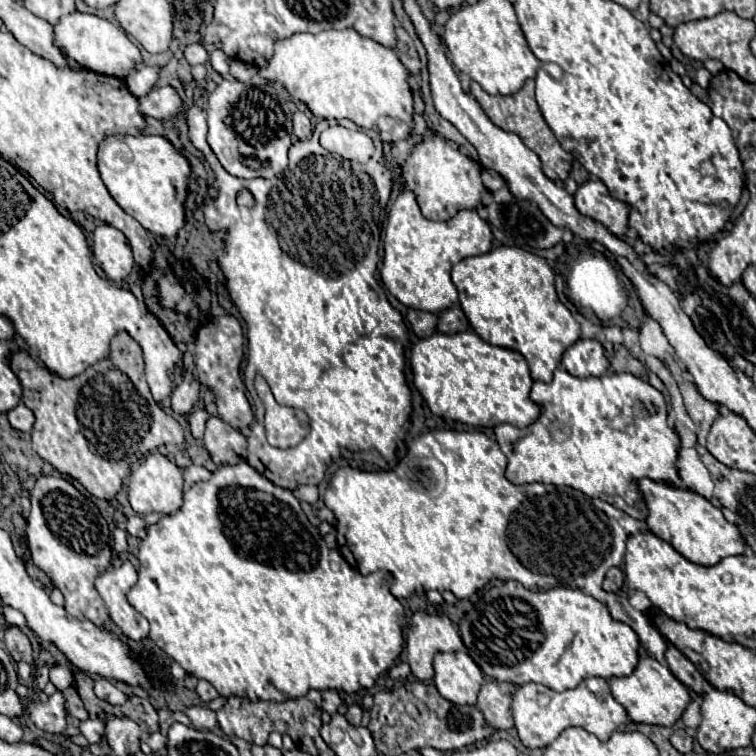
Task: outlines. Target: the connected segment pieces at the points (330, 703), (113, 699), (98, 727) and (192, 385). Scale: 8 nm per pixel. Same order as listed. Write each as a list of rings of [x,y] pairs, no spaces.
[[[325,690],[323,692],[323,704],[321,706],[323,706],[325,712],[335,714],[337,708],[339,708],[339,704],[341,704],[341,698],[339,698],[339,694],[335,690]]]
[[[107,678],[95,680],[95,694],[113,706],[121,706],[127,702],[127,694],[123,694],[119,688],[115,688]]]
[[[89,718],[89,720],[81,722],[81,734],[89,740],[89,744],[97,744],[97,742],[101,742],[101,738],[105,734],[105,722]]]
[[[185,372],[183,382],[171,394],[171,408],[177,414],[189,414],[197,398],[199,398],[199,380],[193,376],[193,372]]]

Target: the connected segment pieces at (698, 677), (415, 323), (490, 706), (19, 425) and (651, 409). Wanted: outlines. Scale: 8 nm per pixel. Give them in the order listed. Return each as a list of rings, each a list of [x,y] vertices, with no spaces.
[[[669,646],[667,652],[665,652],[665,660],[669,664],[669,670],[687,688],[691,688],[697,694],[703,694],[703,682],[705,682],[705,678],[703,678],[703,674],[697,670],[697,666],[687,656],[683,656],[675,646]]]
[[[409,310],[407,312],[407,322],[411,324],[411,330],[419,336],[433,336],[437,330],[437,314],[431,312],[421,312],[421,310]]]
[[[491,680],[491,682],[485,682],[479,692],[477,708],[485,714],[487,722],[493,724],[497,730],[513,728],[511,700],[513,700],[515,690],[517,690],[515,684]]]
[[[19,402],[13,410],[9,410],[7,416],[9,416],[9,422],[11,422],[11,426],[13,426],[15,430],[31,432],[33,422],[35,422],[35,416],[33,416],[33,412],[31,412],[23,402]]]
[[[559,366],[555,372],[553,372],[553,380],[549,384],[545,382],[535,382],[533,384],[533,390],[531,390],[531,400],[537,402],[543,412],[541,416],[531,424],[527,426],[527,432],[523,436],[523,430],[511,426],[511,424],[499,424],[495,426],[495,436],[497,436],[497,442],[499,442],[499,448],[503,450],[503,454],[507,456],[507,480],[513,482],[513,484],[529,484],[529,482],[541,482],[541,484],[555,484],[555,486],[571,486],[575,490],[581,490],[583,494],[591,496],[591,498],[601,498],[605,502],[609,502],[611,506],[623,510],[625,514],[637,518],[637,520],[645,520],[647,518],[647,506],[645,506],[645,500],[643,500],[643,494],[641,490],[637,488],[637,482],[641,478],[649,478],[653,482],[661,482],[661,484],[667,484],[667,486],[673,486],[673,488],[681,488],[681,478],[679,478],[679,472],[677,472],[677,454],[679,454],[679,444],[681,444],[681,438],[679,434],[667,424],[667,404],[665,404],[665,398],[659,390],[655,390],[651,384],[643,382],[641,378],[633,376],[633,374],[613,374],[613,376],[599,376],[599,378],[577,378],[577,376],[571,376],[563,366]]]

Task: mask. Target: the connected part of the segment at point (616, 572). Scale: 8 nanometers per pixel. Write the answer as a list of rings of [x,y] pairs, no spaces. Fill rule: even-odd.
[[[611,568],[605,574],[605,582],[603,582],[603,590],[607,592],[619,592],[623,586],[623,572],[619,568]]]

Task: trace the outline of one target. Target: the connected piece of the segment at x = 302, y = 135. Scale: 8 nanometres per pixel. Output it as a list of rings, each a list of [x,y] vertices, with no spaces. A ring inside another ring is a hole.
[[[295,112],[293,114],[293,134],[299,138],[299,140],[305,140],[311,136],[311,122],[309,118],[303,114],[303,112]]]

